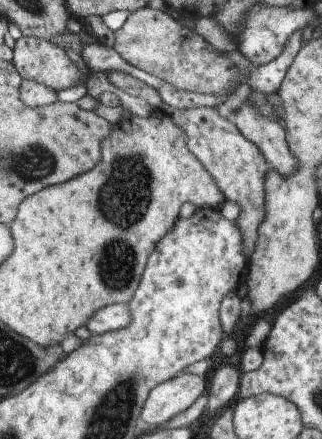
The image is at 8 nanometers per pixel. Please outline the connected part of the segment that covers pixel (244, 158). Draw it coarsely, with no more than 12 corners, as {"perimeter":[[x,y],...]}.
{"perimeter":[[212,107],[173,110],[225,200],[249,263],[265,215],[262,152]]}

